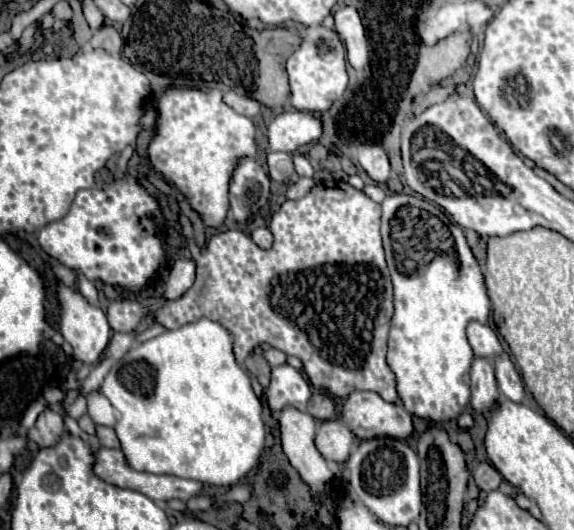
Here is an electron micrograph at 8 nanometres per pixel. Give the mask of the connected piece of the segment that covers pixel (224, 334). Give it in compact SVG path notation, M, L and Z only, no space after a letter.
M203 317L131 347L127 355L111 367L99 391L117 411L115 433L129 467L221 487L235 485L259 463L265 443L265 423L261 417L263 405L251 389L247 371L233 359L231 339L233 337L225 327Z

